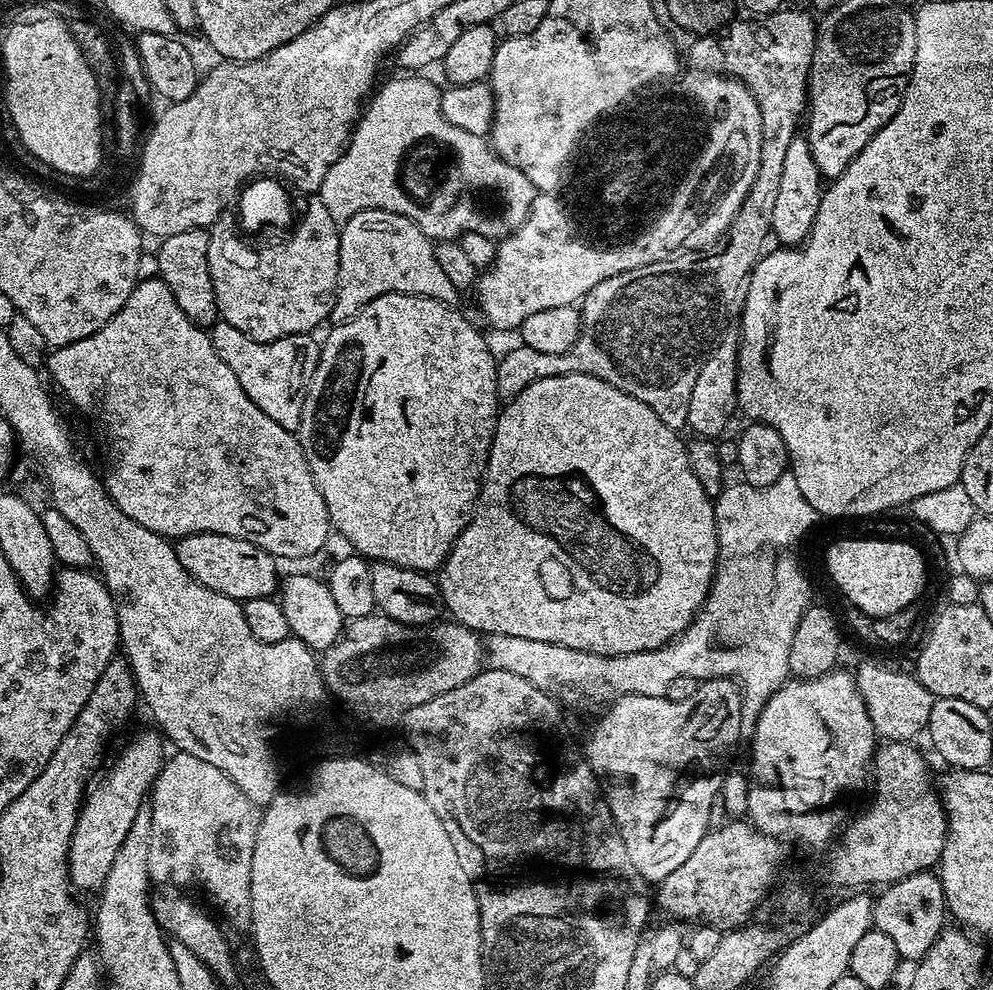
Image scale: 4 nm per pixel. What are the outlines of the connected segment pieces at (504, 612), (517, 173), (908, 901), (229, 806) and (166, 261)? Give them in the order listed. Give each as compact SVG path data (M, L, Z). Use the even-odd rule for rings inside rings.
M567 372L554 378L542 378L530 386L526 386L526 390L522 390L522 394L518 394L513 400L509 400L503 405L502 411L496 417L496 433L488 451L488 465L484 467L484 478L480 482L480 496L476 500L472 518L462 530L460 537L454 542L450 554L439 569L438 583L447 615L452 615L449 617L455 623L466 626L477 634L535 638L537 642L554 642L558 646L570 646L570 650L582 650L599 656L621 656L631 652L658 650L671 640L681 636L692 625L692 617L699 612L705 598L708 597L708 591L712 589L712 578L716 574L716 555L720 551L716 537L716 506L713 497L708 496L706 490L702 490L702 482L698 482L698 478L694 478L694 470L690 470L688 450L685 441L683 439L680 441L680 435L681 433L677 429L666 426L666 422L662 422L662 418L658 418L658 414L654 414L654 410L650 410L650 406L646 406L646 402L638 402L638 398L630 398L630 394L626 394L622 390L610 386L610 382L602 382L602 378L594 378L590 374Z
M410 75L414 76L400 76L397 80L386 81L384 85L381 83L375 89L370 103L363 109L347 148L338 162L330 166L318 193L326 210L330 210L330 218L343 222L363 208L381 208L410 218L433 242L455 240L466 232L481 231L485 224L486 235L491 240L503 240L524 221L520 217L520 204L524 204L524 188L532 184L530 178L526 178L526 174L522 174L522 170L518 170L513 164L505 162L491 147L485 146L480 152L476 145L479 143L472 142L466 148L463 139L454 138L454 129L442 114L441 89L436 88L434 81L424 77L427 75ZM416 136L440 136L440 140L452 140L450 147L456 148L456 152L467 152L464 155L464 164L472 164L472 176L448 180L448 188L440 192L440 204L436 204L436 208L416 208L416 204L408 204L408 200L404 200L404 196L396 192L396 180L392 180L400 148L404 148L408 140L416 140ZM464 188L480 188L484 193L489 192L494 198L504 200L507 215L501 220L486 220L485 201L477 196L468 196Z
M932 870L919 872L887 885L881 892L884 893L880 897L877 895L872 902L872 923L875 931L886 934L886 938L890 938L890 942L894 942L901 961L918 962L934 944L934 938L946 927L946 905L939 875Z
M177 751L176 756L169 755L164 762L163 770L158 774L155 784L152 785L150 793L150 807L152 809L152 837L150 838L150 874L153 885L171 886L181 890L188 890L193 884L196 888L201 888L208 895L208 900L216 908L224 911L224 916L236 928L247 929L252 922L252 911L250 910L250 866L254 862L254 842L258 838L258 826L262 815L261 805L250 802L242 790L218 766L210 766L210 762L202 762L202 758L194 758L194 754L186 754Z
M203 228L182 230L182 234L163 237L159 244L160 249L156 252L159 279L164 280L166 286L170 286L170 294L174 294L174 302L178 302L182 314L186 314L190 322L194 322L205 330L211 329L220 311L208 265L208 232Z

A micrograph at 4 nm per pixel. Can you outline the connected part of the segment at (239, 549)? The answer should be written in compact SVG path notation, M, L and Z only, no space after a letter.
M195 532L189 536L179 537L174 547L178 554L178 562L182 562L182 566L198 583L218 594L226 594L226 598L234 598L243 602L250 598L277 595L277 557L262 550L257 544L251 544L226 534Z

